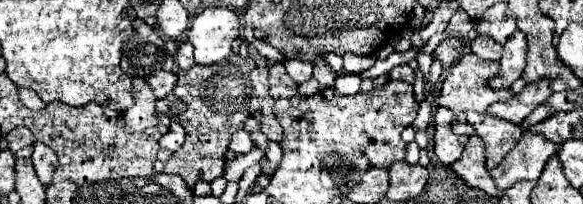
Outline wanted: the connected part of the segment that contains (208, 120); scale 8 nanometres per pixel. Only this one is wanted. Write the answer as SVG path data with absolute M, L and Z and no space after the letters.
M230 54L226 60L222 60L220 64L212 64L212 66L200 66L194 64L190 70L180 70L178 82L174 86L174 90L162 98L156 100L156 110L166 114L170 120L176 120L184 126L186 130L186 140L182 144L180 150L176 150L172 154L172 158L164 164L164 172L166 174L178 174L186 180L188 188L194 188L194 184L198 180L206 180L212 182L214 178L224 174L224 164L226 164L226 152L228 152L228 144L234 132L238 132L244 124L244 120L250 116L248 112L248 104L252 98L252 84L250 84L250 72L256 66L256 62L252 58L242 58L240 54Z

